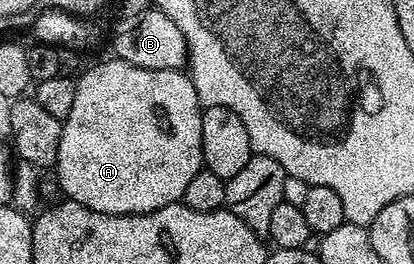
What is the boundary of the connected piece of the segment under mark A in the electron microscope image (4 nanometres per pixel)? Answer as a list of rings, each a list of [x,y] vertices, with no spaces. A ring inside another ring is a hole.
[[[109,60],[86,70],[82,78],[77,79],[76,101],[72,103],[72,112],[62,122],[62,135],[60,136],[60,152],[58,153],[58,182],[67,199],[79,202],[84,208],[92,208],[96,212],[105,214],[147,214],[153,210],[159,210],[170,206],[173,202],[181,202],[184,196],[184,188],[188,188],[192,176],[196,176],[202,165],[202,141],[200,140],[200,124],[202,123],[203,105],[198,101],[198,93],[194,87],[189,73],[182,70],[145,70],[136,68],[127,62]]]

